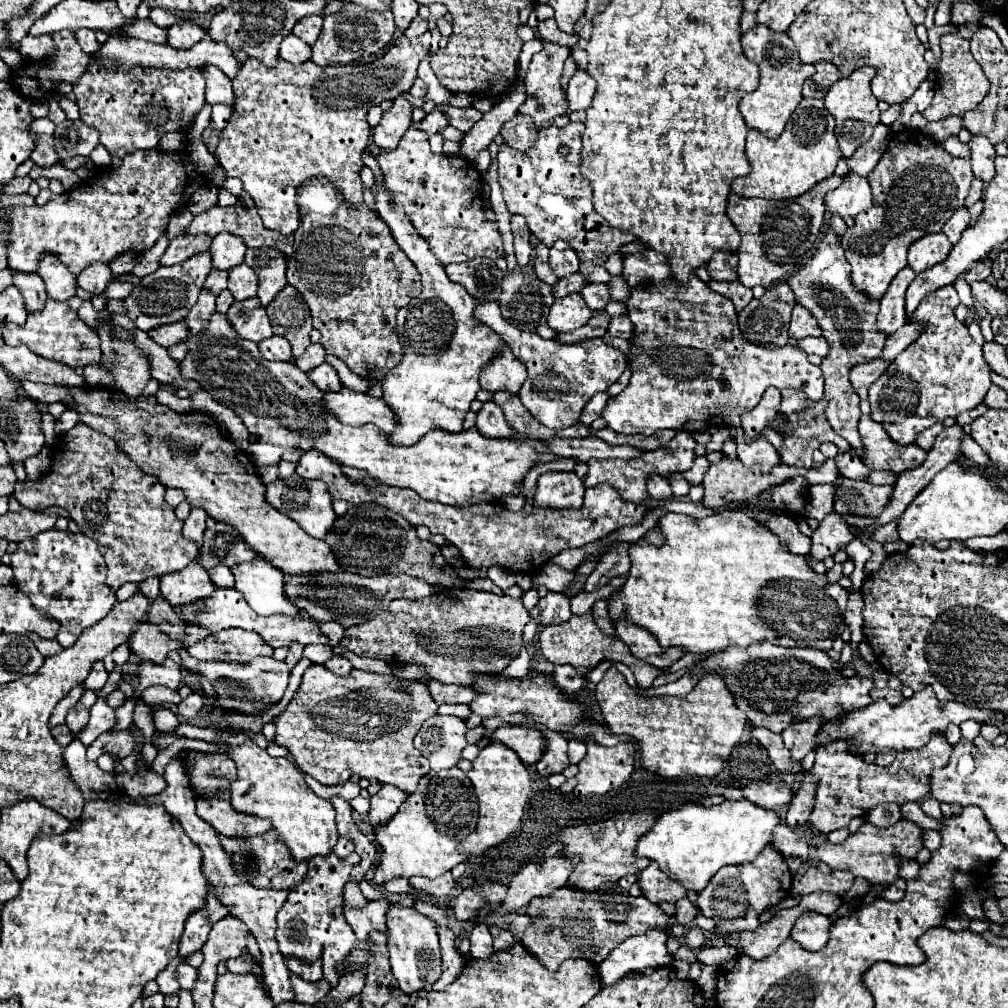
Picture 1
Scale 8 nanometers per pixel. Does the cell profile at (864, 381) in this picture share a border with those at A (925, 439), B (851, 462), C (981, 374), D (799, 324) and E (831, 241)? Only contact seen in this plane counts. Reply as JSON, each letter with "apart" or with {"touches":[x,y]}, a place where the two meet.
{"A":"apart","B":"apart","C":{"touches":[876,380]},"D":"apart","E":{"touches":[850,372]}}

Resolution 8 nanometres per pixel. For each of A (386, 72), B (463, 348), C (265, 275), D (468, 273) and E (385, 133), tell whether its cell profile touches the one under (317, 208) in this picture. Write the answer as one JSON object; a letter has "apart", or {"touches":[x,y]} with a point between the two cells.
{"A":{"touches":[333,184]},"B":{"touches":[412,298]},"C":{"touches":[285,272]},"D":"apart","E":"apart"}

